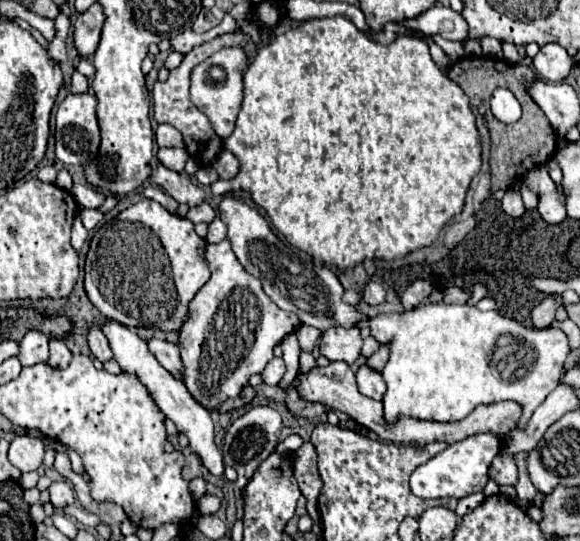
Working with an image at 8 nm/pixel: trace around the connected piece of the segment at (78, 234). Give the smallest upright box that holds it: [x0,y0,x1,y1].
[71,207,88,250]

